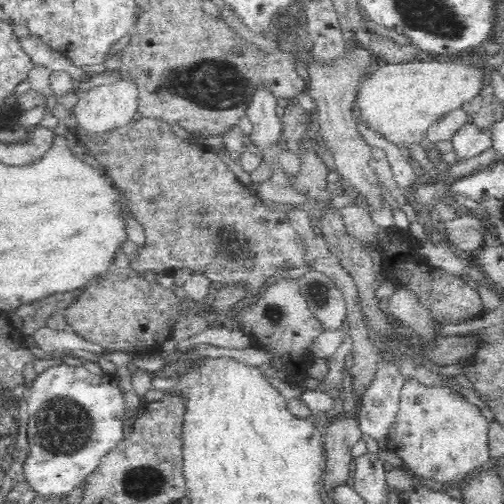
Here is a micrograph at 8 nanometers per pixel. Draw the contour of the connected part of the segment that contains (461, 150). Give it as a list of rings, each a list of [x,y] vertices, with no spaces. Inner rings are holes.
[[[469,121],[451,138],[453,150],[461,161],[466,161],[484,150],[493,148],[493,140],[489,130],[484,130]]]

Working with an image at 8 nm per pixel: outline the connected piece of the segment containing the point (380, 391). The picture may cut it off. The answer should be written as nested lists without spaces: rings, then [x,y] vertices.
[[[392,359],[380,362],[371,385],[362,397],[358,412],[359,427],[364,436],[385,441],[398,414],[405,376]]]

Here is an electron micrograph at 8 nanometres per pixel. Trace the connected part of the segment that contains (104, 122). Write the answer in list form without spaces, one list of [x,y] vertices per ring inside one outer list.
[[[121,78],[113,84],[102,84],[82,92],[74,106],[76,121],[82,130],[90,134],[102,134],[110,128],[128,124],[136,114],[139,99],[139,88],[134,78]]]

